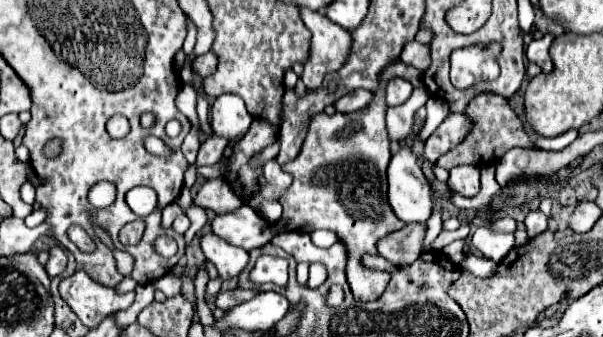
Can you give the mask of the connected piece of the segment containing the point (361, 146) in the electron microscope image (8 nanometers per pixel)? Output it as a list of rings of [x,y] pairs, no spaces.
[[[400,59],[380,73],[380,85],[372,93],[372,103],[354,113],[318,113],[312,117],[302,151],[282,169],[294,175],[294,183],[278,199],[284,207],[284,231],[312,233],[316,229],[334,231],[348,247],[346,275],[356,301],[372,301],[384,293],[390,275],[378,269],[366,269],[360,259],[364,253],[378,253],[376,241],[404,227],[396,219],[386,199],[386,167],[390,163],[390,139],[386,135],[386,83],[394,77],[408,80],[420,87],[420,71]]]

